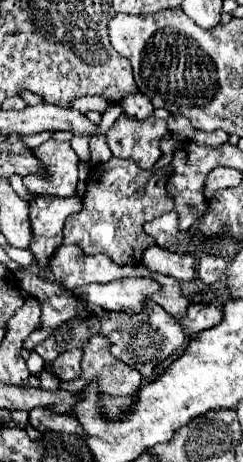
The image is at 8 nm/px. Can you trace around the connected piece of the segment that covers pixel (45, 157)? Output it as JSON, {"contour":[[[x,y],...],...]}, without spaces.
{"contour":[[[47,140],[35,148],[35,154],[47,166],[51,178],[43,180],[41,176],[25,176],[25,186],[33,196],[75,196],[77,174],[79,174],[79,156],[69,142]]]}

